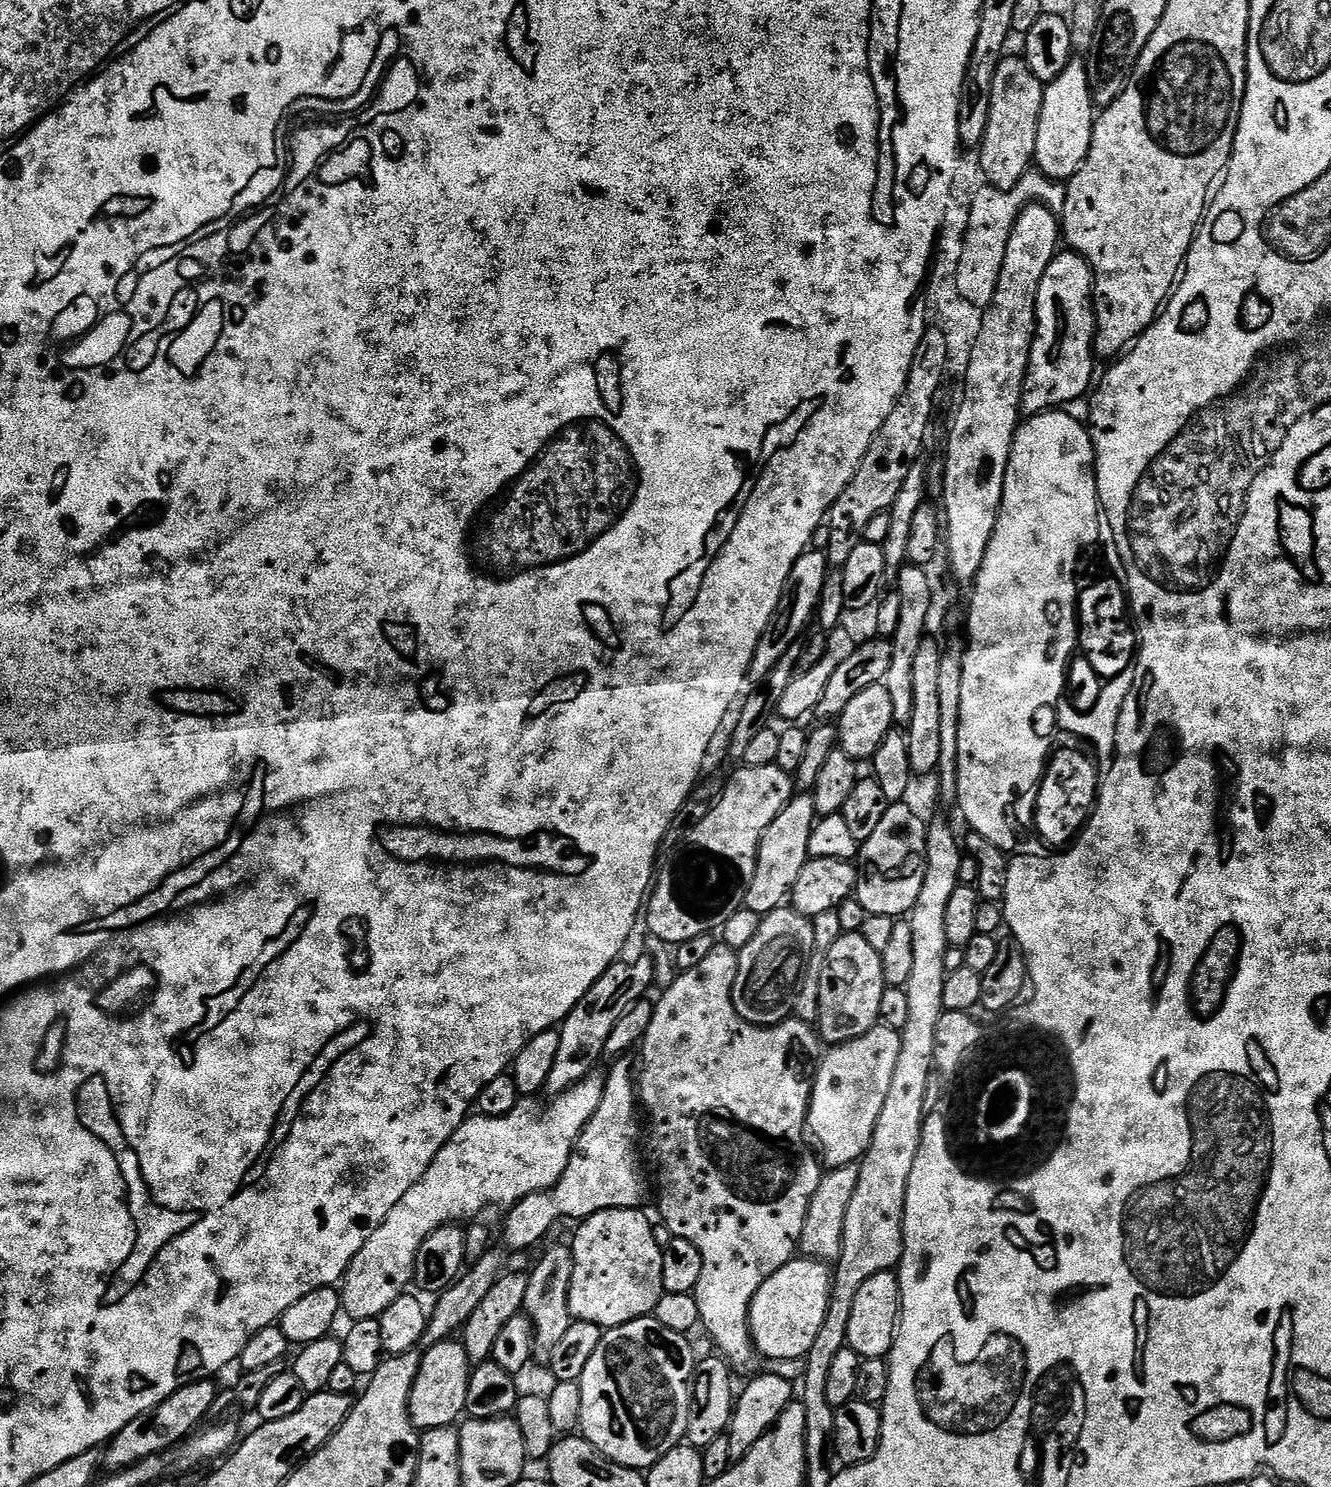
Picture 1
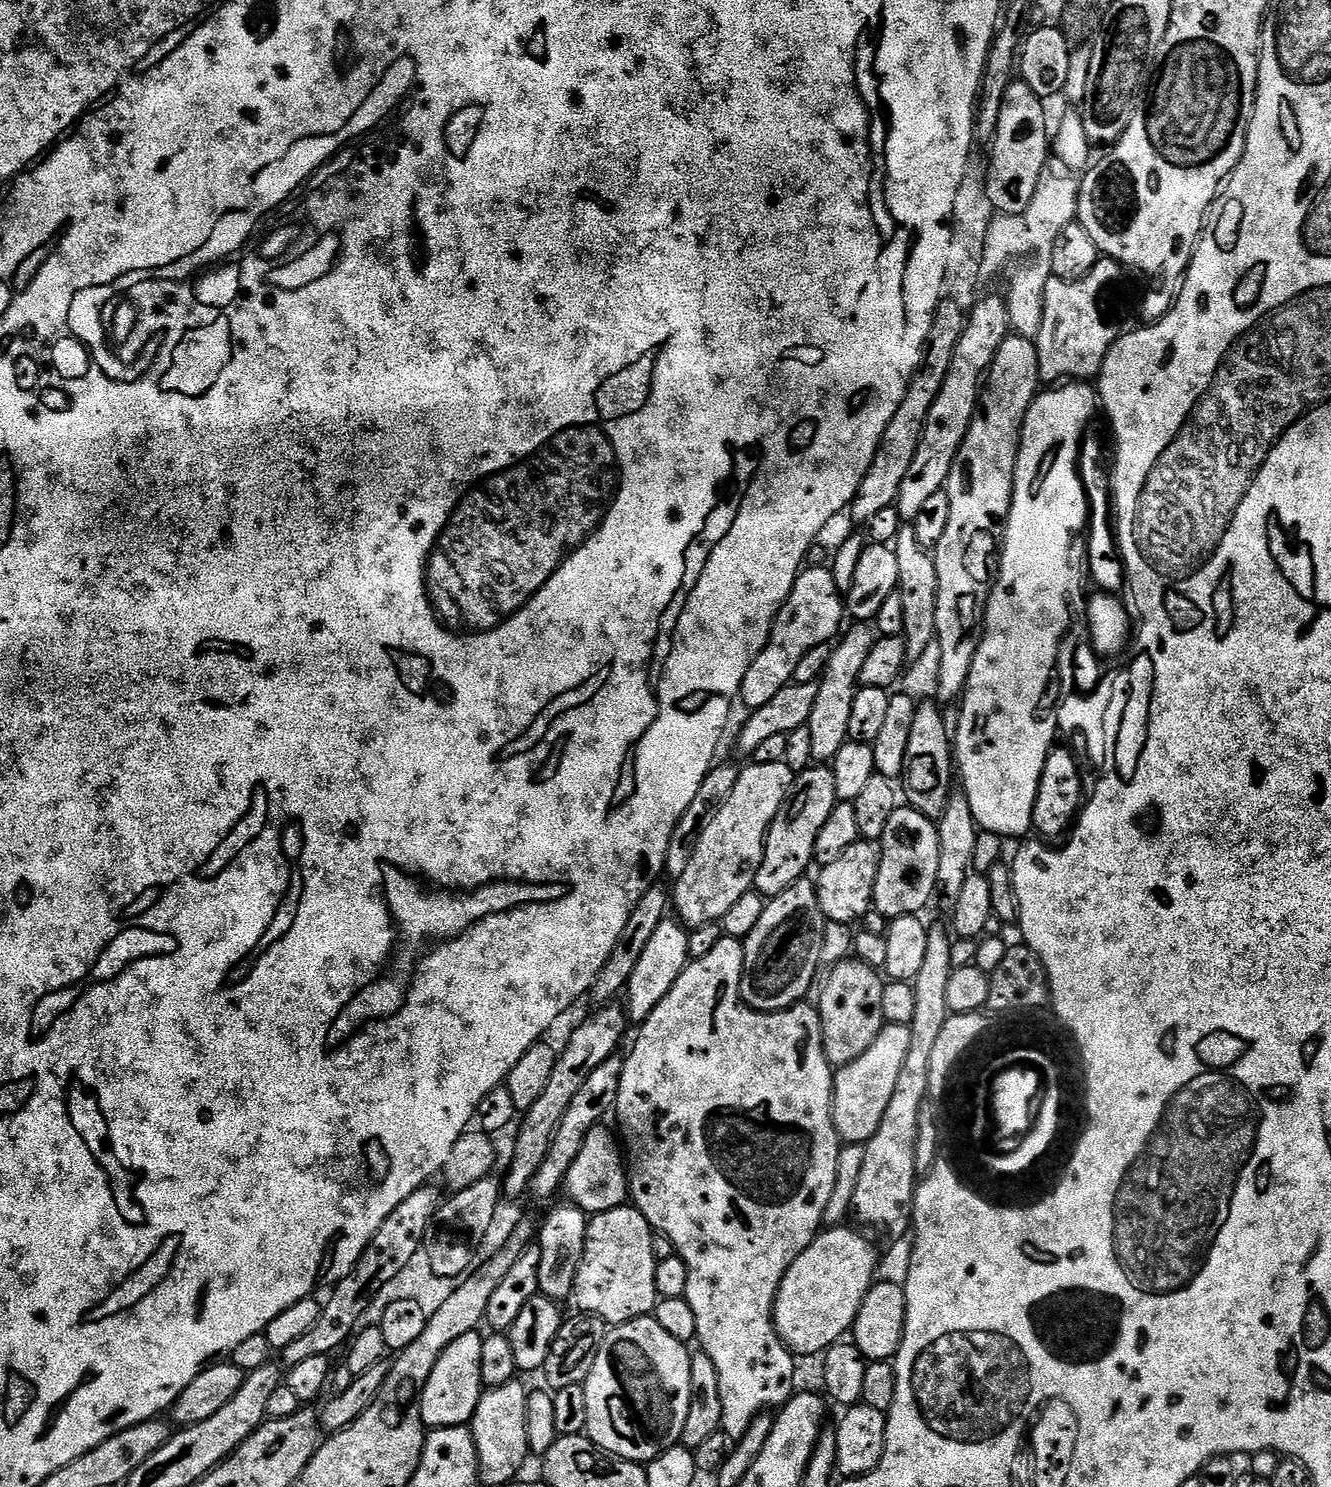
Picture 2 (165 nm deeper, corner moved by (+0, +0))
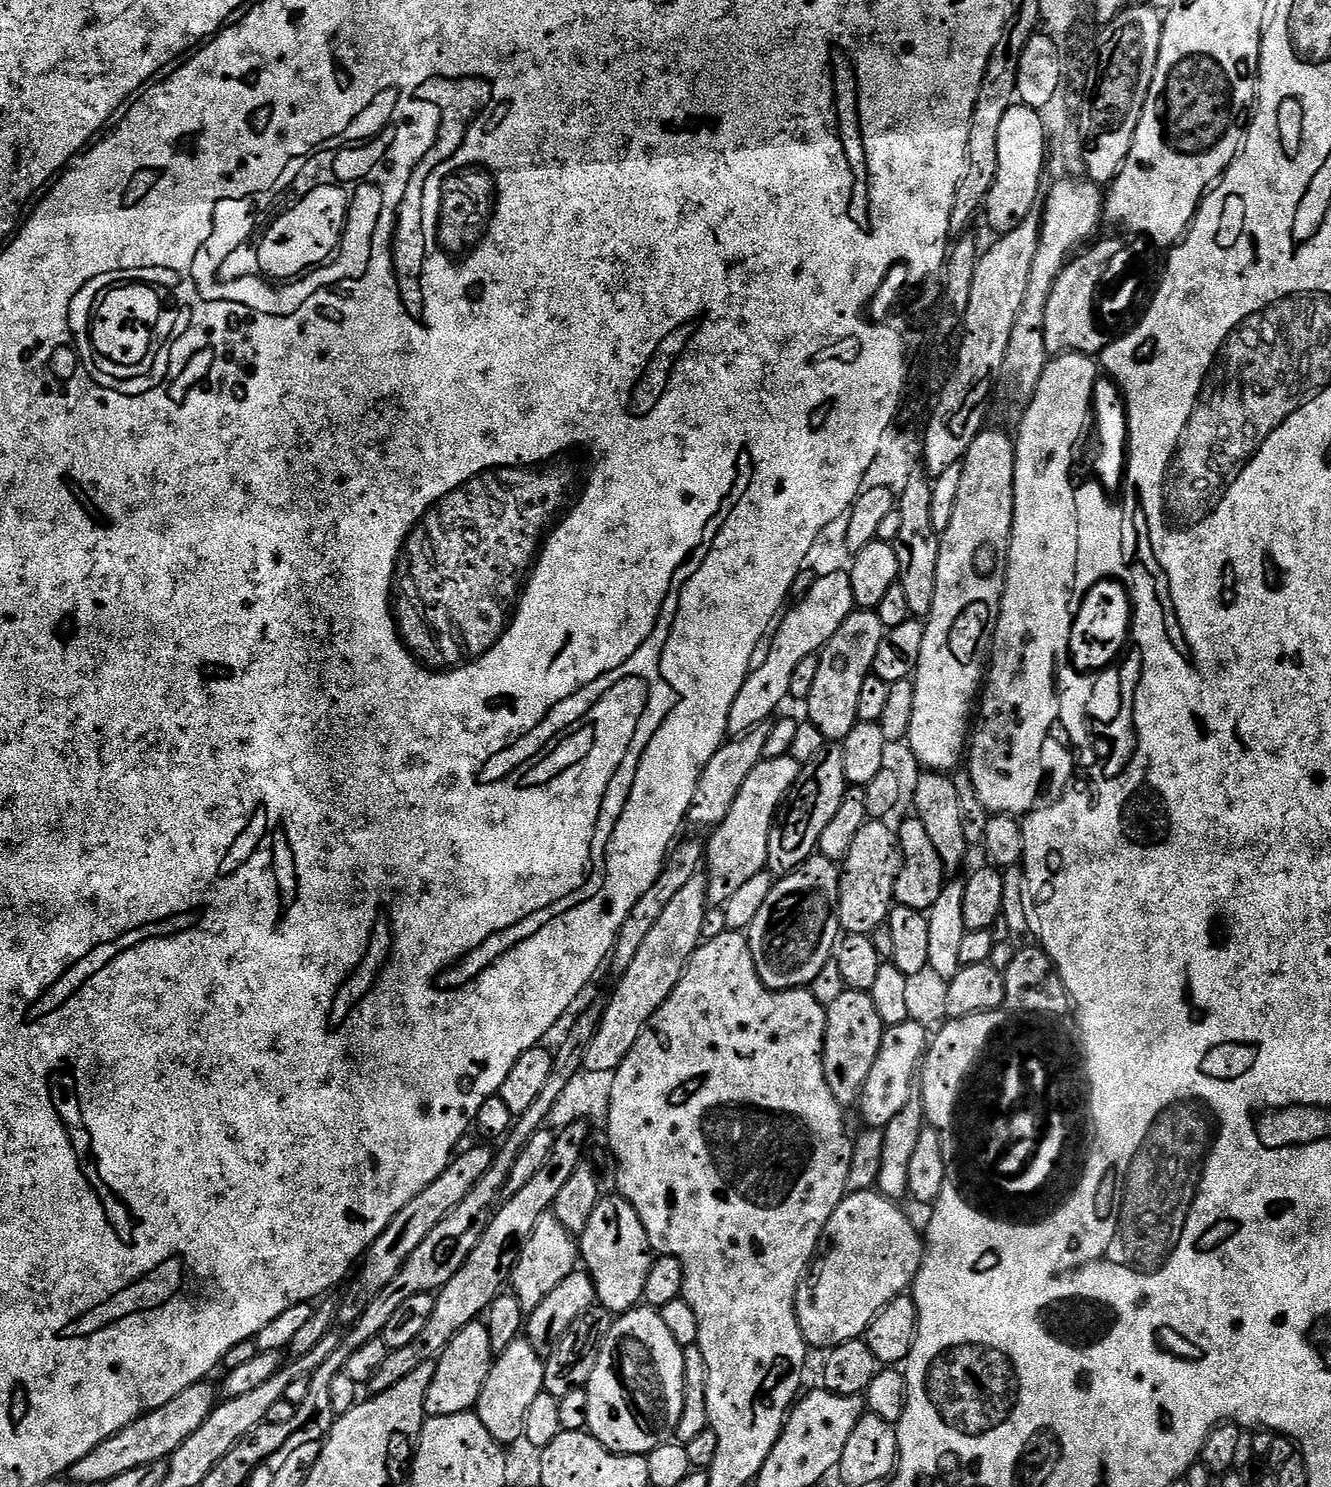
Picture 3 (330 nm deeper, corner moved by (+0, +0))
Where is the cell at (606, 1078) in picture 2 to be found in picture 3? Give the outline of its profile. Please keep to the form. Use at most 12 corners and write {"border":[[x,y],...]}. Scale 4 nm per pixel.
{"border":[[586,1125],[559,1129],[552,1157],[497,1207],[426,1330],[393,1348],[369,1393],[433,1363],[501,1295],[538,1218],[582,1162]]}

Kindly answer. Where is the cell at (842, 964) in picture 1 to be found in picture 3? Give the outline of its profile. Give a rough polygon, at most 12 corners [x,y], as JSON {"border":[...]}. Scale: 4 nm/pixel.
{"border":[[867,991],[827,1005],[824,1077],[855,1105],[886,1025]]}

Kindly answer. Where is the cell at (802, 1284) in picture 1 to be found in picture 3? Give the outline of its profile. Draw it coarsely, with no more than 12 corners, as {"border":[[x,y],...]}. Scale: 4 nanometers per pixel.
{"border":[[848,1192],[796,1295],[805,1344],[861,1339],[911,1289],[926,1240]]}

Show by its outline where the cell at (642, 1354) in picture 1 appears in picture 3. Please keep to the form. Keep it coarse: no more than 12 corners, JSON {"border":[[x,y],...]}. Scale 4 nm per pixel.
{"border":[[659,1311],[613,1319],[587,1431],[621,1456],[675,1437],[684,1348]]}

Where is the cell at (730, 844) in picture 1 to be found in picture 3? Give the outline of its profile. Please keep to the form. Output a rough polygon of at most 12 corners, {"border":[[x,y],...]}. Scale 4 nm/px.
{"border":[[763,759],[706,843],[708,899],[765,871],[801,767]]}

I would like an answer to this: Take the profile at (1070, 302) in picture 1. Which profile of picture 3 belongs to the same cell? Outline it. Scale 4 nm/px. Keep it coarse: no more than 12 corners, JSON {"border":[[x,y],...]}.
{"border":[[1120,238],[1077,255],[1046,302],[1050,354],[1103,353],[1092,288]]}

